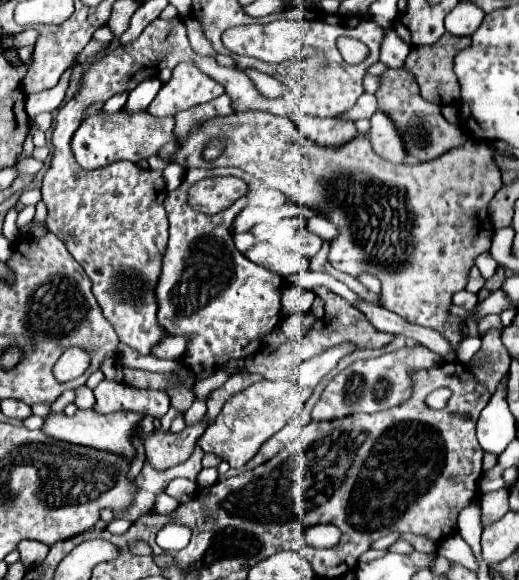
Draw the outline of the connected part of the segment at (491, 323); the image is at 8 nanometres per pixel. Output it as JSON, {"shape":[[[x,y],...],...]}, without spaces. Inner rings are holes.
{"shape":[[[489,314],[489,316],[485,316],[485,318],[479,322],[479,326],[477,326],[479,336],[483,336],[483,332],[487,332],[487,330],[492,328],[503,328],[499,315]]]}

